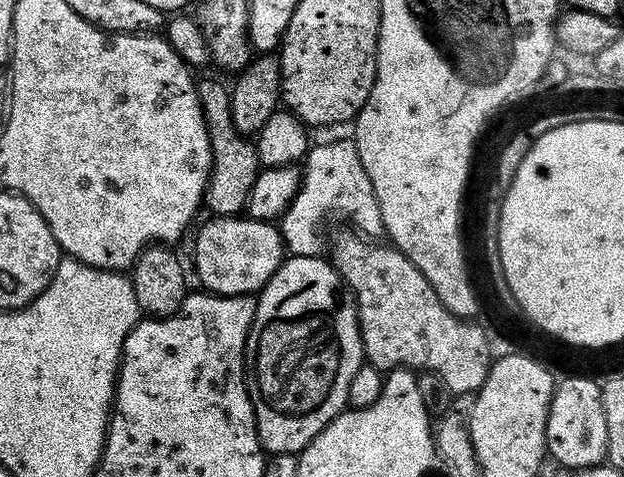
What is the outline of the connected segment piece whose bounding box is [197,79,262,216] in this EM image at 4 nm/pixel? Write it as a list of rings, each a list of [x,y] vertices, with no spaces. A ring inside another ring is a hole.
[[[200,80],[197,92],[211,140],[212,171],[209,173],[208,188],[205,192],[205,205],[213,215],[234,216],[245,211],[253,184],[262,165],[255,143],[241,136],[233,124],[232,111],[229,110],[229,89],[216,80]]]

